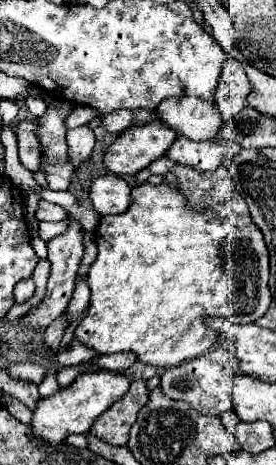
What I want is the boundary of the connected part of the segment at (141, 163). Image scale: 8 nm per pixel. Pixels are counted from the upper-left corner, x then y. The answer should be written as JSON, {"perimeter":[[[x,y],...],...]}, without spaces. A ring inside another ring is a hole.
{"perimeter":[[[163,122],[133,126],[121,132],[119,138],[107,148],[103,164],[117,176],[133,176],[161,158],[175,138],[177,132]]]}

